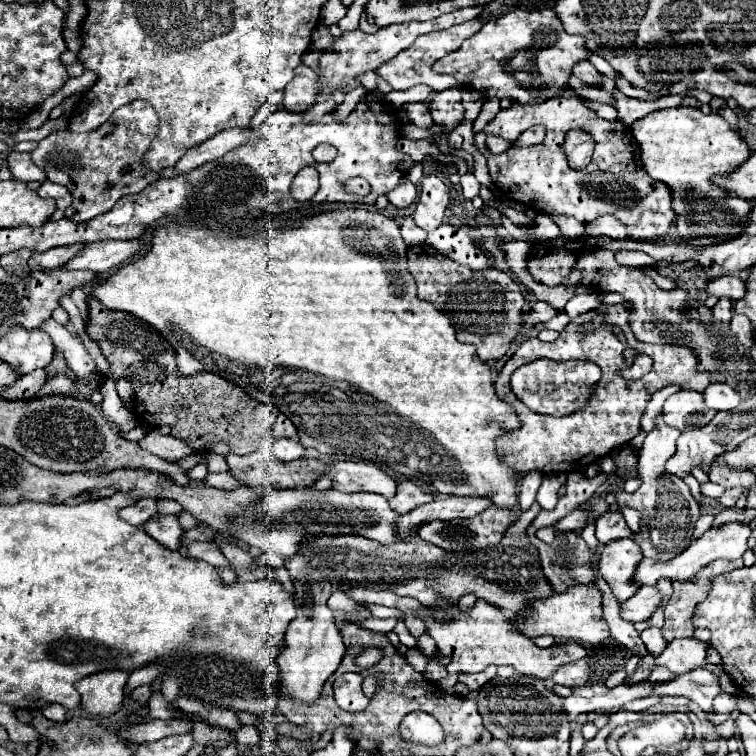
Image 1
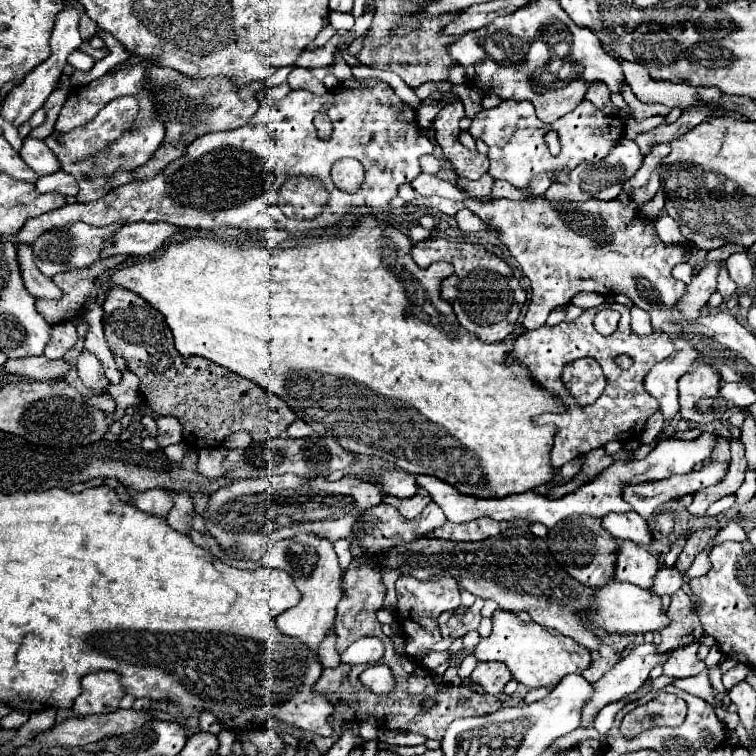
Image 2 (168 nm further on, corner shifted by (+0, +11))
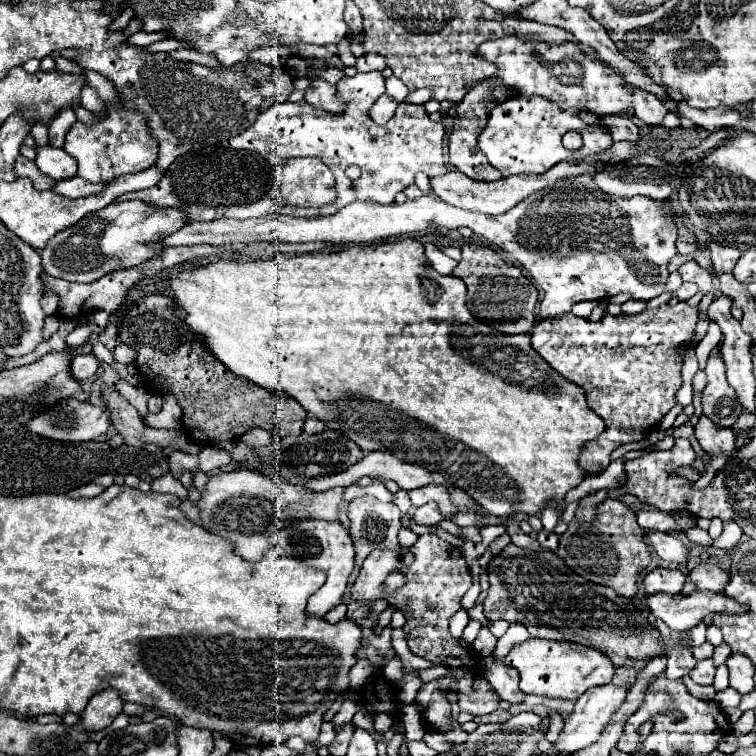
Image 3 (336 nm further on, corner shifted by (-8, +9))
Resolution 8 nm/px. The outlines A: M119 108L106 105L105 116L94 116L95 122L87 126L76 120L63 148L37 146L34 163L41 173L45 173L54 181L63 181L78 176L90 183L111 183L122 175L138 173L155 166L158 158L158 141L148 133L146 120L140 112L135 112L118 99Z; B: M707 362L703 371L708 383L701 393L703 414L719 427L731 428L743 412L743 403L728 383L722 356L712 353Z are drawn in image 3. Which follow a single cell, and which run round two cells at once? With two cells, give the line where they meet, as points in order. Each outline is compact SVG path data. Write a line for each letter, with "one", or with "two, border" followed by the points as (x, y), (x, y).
A: two, border (63, 147), (77, 163), (77, 175)
B: one

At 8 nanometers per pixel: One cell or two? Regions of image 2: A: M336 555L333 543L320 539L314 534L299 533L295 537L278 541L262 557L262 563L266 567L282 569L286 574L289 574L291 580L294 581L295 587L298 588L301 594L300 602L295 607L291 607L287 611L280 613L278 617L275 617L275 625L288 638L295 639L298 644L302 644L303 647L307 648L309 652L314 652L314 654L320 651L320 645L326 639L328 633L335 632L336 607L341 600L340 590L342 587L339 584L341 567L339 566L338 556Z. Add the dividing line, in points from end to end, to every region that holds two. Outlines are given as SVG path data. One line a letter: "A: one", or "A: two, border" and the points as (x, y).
A: one

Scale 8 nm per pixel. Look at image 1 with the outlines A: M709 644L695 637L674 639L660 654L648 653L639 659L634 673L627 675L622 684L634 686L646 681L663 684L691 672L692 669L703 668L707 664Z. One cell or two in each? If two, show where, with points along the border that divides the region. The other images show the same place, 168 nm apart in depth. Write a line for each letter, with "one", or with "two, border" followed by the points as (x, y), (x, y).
A: two, border (676, 677), (667, 667), (657, 666), (649, 674), (649, 680)

